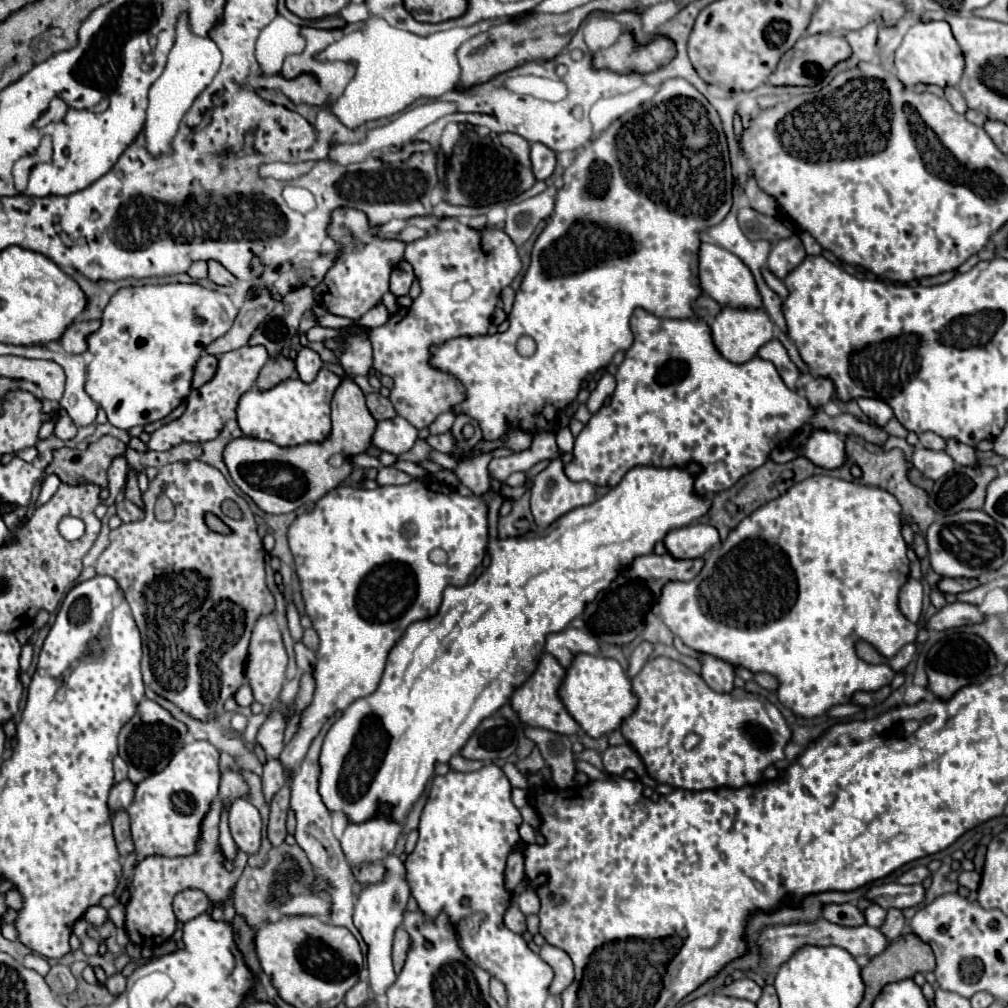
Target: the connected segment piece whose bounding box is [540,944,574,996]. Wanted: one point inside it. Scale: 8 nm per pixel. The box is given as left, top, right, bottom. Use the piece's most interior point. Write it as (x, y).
(560, 961)

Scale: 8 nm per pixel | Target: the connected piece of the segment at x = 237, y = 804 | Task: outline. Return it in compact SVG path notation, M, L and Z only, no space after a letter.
M244 798L234 800L230 806L230 832L238 850L246 854L256 854L262 840L262 818L260 812Z

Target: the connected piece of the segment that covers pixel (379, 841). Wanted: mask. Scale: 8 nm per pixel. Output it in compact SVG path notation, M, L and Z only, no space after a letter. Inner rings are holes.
M376 816L366 824L348 824L340 844L350 868L358 870L364 862L382 862L392 854L400 830L402 824L396 824L386 816Z

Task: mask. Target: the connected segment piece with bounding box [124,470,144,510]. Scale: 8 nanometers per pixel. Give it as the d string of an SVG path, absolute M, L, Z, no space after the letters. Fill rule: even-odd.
M130 470L128 472L128 480L126 480L126 486L124 486L124 496L134 502L138 508L144 510L144 502L142 502L142 492L138 488L138 472Z

